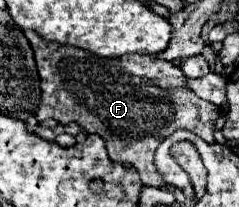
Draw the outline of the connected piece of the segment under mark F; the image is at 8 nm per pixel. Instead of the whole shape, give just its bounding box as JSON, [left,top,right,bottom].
[23,29,219,163]

